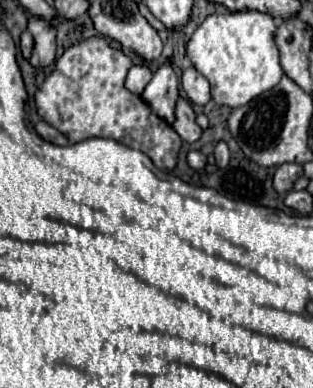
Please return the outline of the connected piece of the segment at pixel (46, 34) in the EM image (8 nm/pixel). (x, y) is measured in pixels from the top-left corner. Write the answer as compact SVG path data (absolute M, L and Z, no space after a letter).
M37 17L29 19L29 31L35 37L35 49L33 57L29 59L33 67L49 67L55 63L55 35L57 29L47 25L45 21L39 21Z

